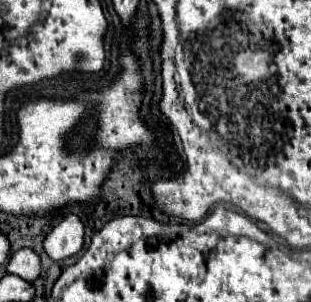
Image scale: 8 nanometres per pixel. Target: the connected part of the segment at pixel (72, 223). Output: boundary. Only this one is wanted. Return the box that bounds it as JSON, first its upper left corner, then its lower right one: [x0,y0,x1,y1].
[43,213,85,261]

